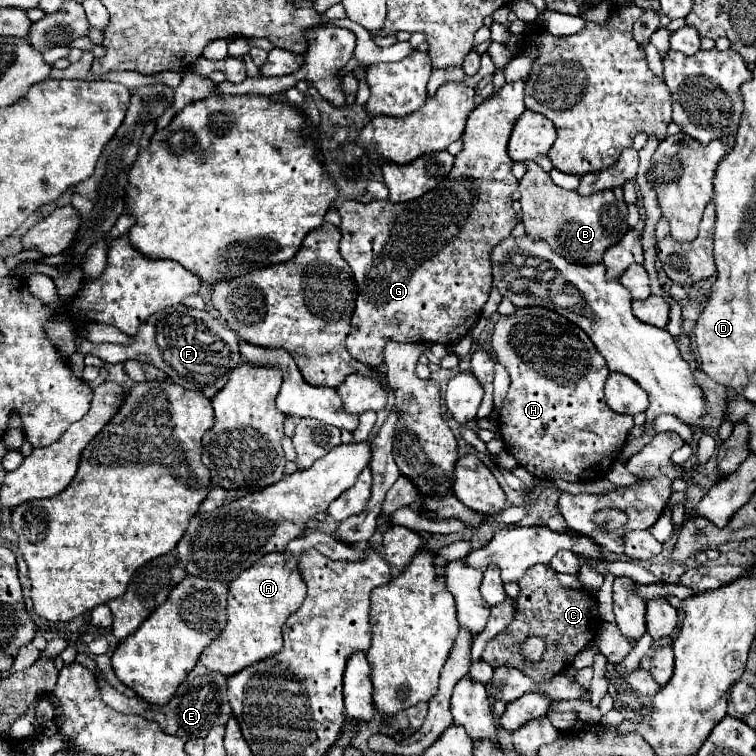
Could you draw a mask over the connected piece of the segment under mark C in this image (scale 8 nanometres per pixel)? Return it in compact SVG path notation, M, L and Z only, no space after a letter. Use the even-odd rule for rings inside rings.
M533 565L517 583L521 587L521 593L517 597L515 621L511 621L503 633L487 643L487 649L483 651L483 661L487 661L491 667L509 665L533 677L535 681L547 681L549 677L557 675L549 667L569 667L575 655L581 653L595 639L597 627L601 625L597 599L585 589L565 589L557 581L557 575L549 565ZM537 633L541 633L541 637L547 641L547 653L539 663L525 663L521 659L521 643L527 639L527 635Z

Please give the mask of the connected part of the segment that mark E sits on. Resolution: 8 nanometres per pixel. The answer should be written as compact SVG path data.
M195 667L187 677L185 681L179 685L175 697L165 705L151 705L147 701L143 701L141 697L125 697L121 695L117 689L113 689L107 679L97 671L97 689L103 697L103 701L119 711L119 713L133 713L133 715L141 715L149 721L155 721L159 723L159 727L169 733L169 735L177 735L185 741L189 739L203 739L207 737L207 733L211 731L211 727L215 725L225 725L231 717L231 707L229 707L229 701L227 701L227 679L219 673L213 673L209 671L207 667Z

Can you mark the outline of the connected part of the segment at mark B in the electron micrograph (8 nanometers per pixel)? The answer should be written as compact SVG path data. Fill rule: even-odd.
M525 163L527 173L519 181L521 191L521 221L525 233L539 237L551 245L553 251L569 259L571 263L591 265L603 259L603 253L613 243L619 243L629 231L627 227L627 205L617 201L613 191L599 191L589 197L581 197L575 191L557 187L549 173L545 173L537 163Z

